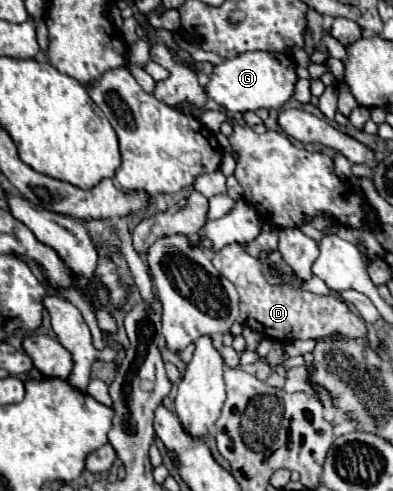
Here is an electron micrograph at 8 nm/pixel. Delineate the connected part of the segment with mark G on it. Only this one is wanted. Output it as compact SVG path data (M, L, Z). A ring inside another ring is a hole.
M246 51L216 65L210 75L210 83L204 89L210 99L224 105L230 113L246 113L260 107L282 109L284 103L294 95L296 81L296 63L290 55L276 57L268 51Z

